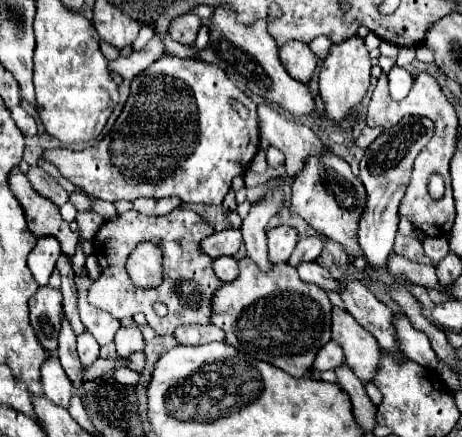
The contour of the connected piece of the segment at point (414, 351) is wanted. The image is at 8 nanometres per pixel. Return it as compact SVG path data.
M402 314L394 316L394 326L396 326L398 342L400 342L404 356L416 364L422 364L422 366L428 366L430 370L436 370L438 358L428 342L428 336L424 336L418 330L412 330L412 324Z

